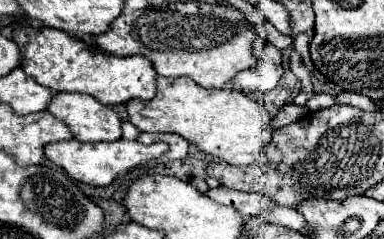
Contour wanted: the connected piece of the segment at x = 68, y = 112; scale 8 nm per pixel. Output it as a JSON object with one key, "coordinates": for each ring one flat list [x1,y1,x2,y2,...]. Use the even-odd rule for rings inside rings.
{"coordinates":[[56,93,48,111,62,119,78,141,116,141,122,137,120,115,90,95]]}

